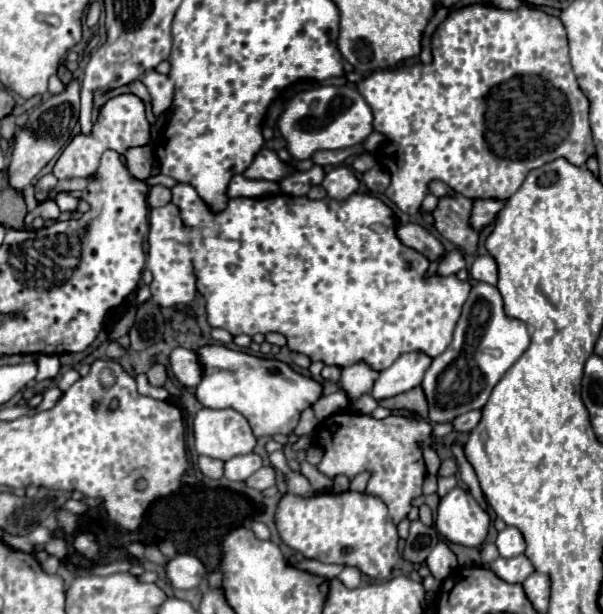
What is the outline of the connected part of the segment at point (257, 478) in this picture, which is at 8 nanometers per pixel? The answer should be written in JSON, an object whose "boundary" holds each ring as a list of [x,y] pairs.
{"boundary":[[[260,468],[248,480],[244,480],[244,484],[248,484],[248,488],[256,488],[256,490],[264,490],[268,486],[274,486],[274,482],[276,482],[274,468]]]}

